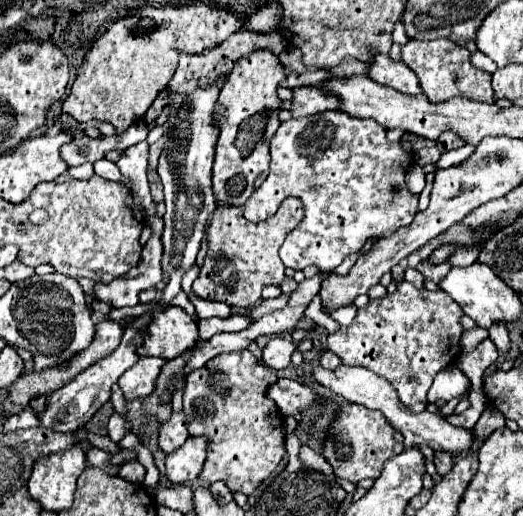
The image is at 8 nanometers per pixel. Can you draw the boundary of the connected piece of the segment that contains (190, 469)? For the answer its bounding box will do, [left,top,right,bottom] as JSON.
[165,437,207,485]

